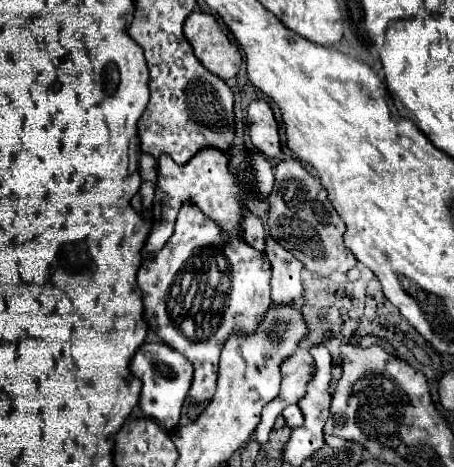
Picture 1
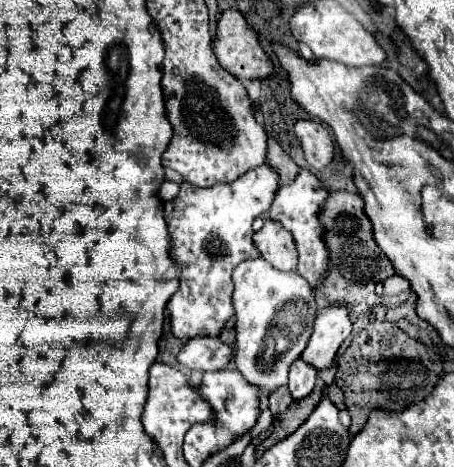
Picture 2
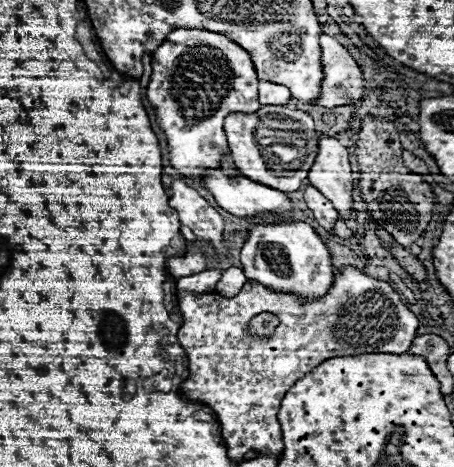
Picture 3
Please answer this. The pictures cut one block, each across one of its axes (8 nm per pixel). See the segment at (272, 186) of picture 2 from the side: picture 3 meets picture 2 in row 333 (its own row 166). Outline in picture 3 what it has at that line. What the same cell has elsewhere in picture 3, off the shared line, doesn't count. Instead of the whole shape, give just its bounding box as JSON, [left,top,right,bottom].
[146,30,260,180]

